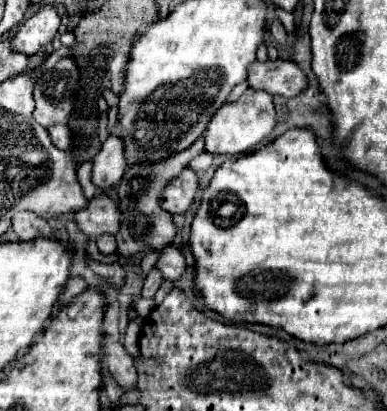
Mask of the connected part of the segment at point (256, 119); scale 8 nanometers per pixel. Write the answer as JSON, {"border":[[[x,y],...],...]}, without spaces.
{"border":[[[246,89],[238,101],[224,103],[222,109],[210,119],[210,125],[206,127],[202,139],[204,139],[204,151],[212,155],[244,155],[252,151],[262,139],[270,135],[270,131],[276,125],[276,111],[272,105],[272,95],[264,91]]]}

